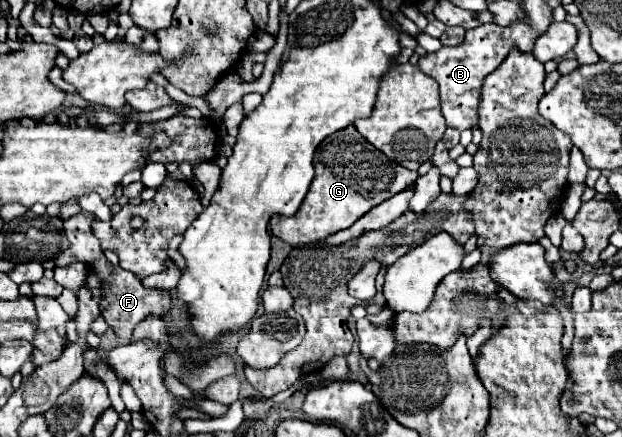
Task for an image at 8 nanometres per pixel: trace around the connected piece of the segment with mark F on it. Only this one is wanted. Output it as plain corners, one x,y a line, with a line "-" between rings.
81,211
79,215
65,221
65,235
69,237
71,247
55,259
55,265
67,267
71,263
85,263
87,271
89,271
87,287
89,287
91,295
99,297
97,303
99,303
101,315
105,317
109,327
113,327
117,331
117,335
131,337
133,325
141,323
149,315
155,315
153,311
169,311
171,309
171,295
169,295
169,291
163,291
163,289
147,289
141,285
141,281
133,273
123,271
121,267
109,265
109,261
105,259
105,255
101,251
101,245
97,243
95,235
91,233
93,219
95,219
95,215

